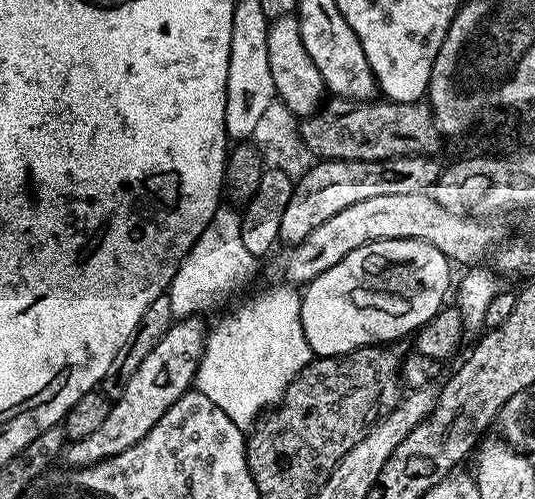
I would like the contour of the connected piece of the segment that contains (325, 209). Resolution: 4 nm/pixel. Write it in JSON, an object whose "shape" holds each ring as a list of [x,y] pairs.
{"shape":[[[431,155],[421,157],[395,157],[391,161],[325,161],[312,164],[300,179],[295,181],[289,207],[281,219],[280,242],[290,247],[301,243],[315,227],[321,227],[337,211],[345,211],[353,203],[373,199],[377,195],[405,195],[430,190],[441,172],[441,165]]]}

